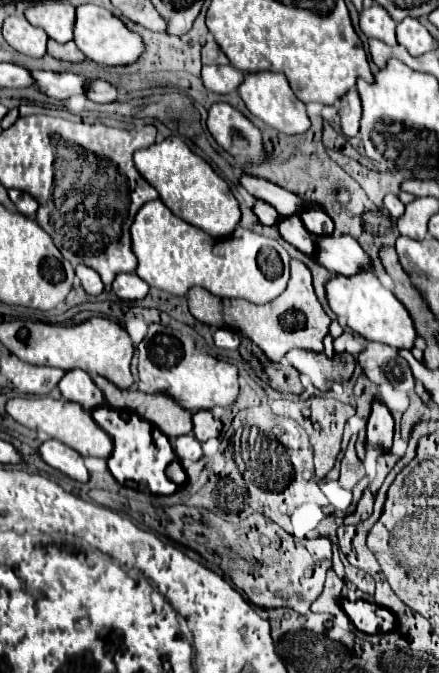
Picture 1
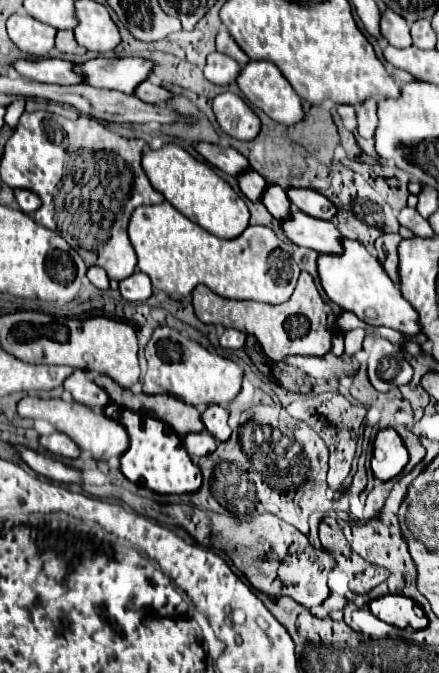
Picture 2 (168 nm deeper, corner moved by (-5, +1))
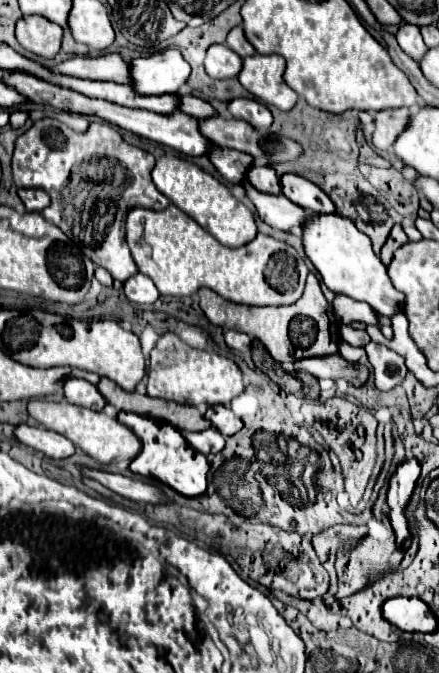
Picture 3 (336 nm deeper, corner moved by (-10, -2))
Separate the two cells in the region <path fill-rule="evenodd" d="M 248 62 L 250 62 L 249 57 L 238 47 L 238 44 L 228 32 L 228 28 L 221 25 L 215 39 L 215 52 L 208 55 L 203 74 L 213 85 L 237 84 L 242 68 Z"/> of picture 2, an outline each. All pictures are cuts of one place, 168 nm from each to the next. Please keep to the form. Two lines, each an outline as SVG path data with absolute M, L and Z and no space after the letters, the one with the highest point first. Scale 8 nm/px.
M221 25L218 30L217 37L215 39L215 52L222 53L234 61L237 61L240 66L244 68L248 62L250 62L249 57L246 53L242 52L242 49L238 47L236 41L232 38L228 32L228 28Z
M212 52L205 61L203 74L210 84L227 86L237 84L242 68L234 59L222 53Z

